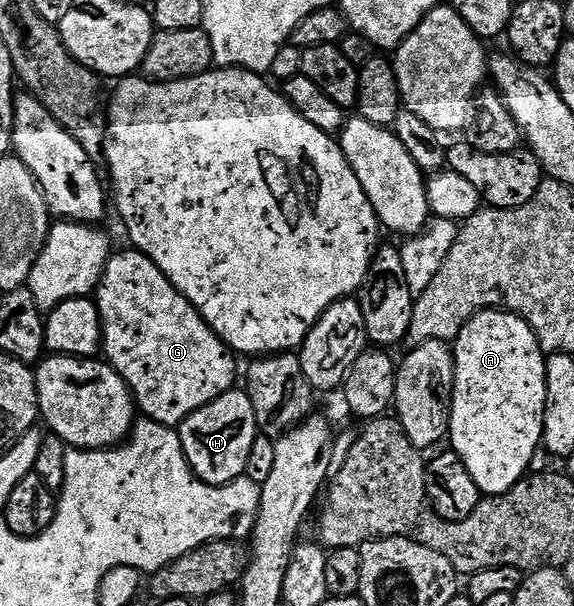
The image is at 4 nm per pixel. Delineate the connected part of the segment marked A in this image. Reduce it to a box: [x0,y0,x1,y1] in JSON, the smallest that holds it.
[448,311,546,496]

